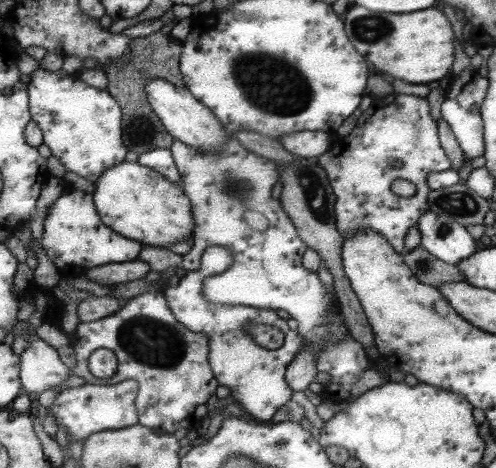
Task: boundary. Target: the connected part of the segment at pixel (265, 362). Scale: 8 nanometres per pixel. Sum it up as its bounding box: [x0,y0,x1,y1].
[161,246,305,424]

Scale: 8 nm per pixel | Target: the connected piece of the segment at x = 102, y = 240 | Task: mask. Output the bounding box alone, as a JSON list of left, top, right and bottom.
[41,182,141,278]

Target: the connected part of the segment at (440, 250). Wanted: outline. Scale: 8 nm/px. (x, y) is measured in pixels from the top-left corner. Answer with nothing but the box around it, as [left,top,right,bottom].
[415,212,475,266]

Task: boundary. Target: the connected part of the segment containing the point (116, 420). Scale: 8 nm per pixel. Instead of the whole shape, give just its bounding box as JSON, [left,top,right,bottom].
[49,380,139,442]

